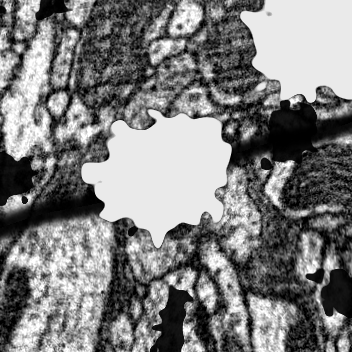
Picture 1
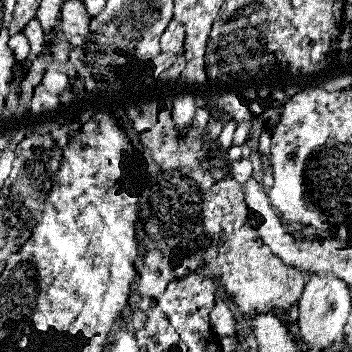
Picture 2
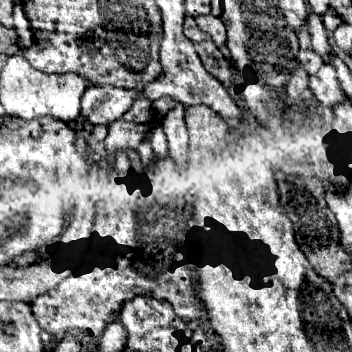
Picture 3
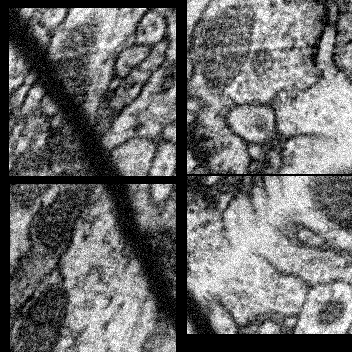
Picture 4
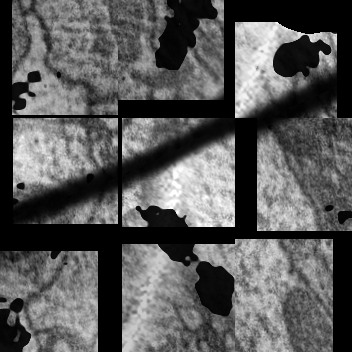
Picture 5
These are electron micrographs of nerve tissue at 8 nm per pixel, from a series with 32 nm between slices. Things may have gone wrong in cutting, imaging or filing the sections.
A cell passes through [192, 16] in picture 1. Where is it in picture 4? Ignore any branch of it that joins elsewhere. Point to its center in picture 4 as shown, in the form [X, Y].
[152, 27]

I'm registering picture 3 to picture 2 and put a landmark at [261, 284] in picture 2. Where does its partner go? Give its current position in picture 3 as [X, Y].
[75, 305]

